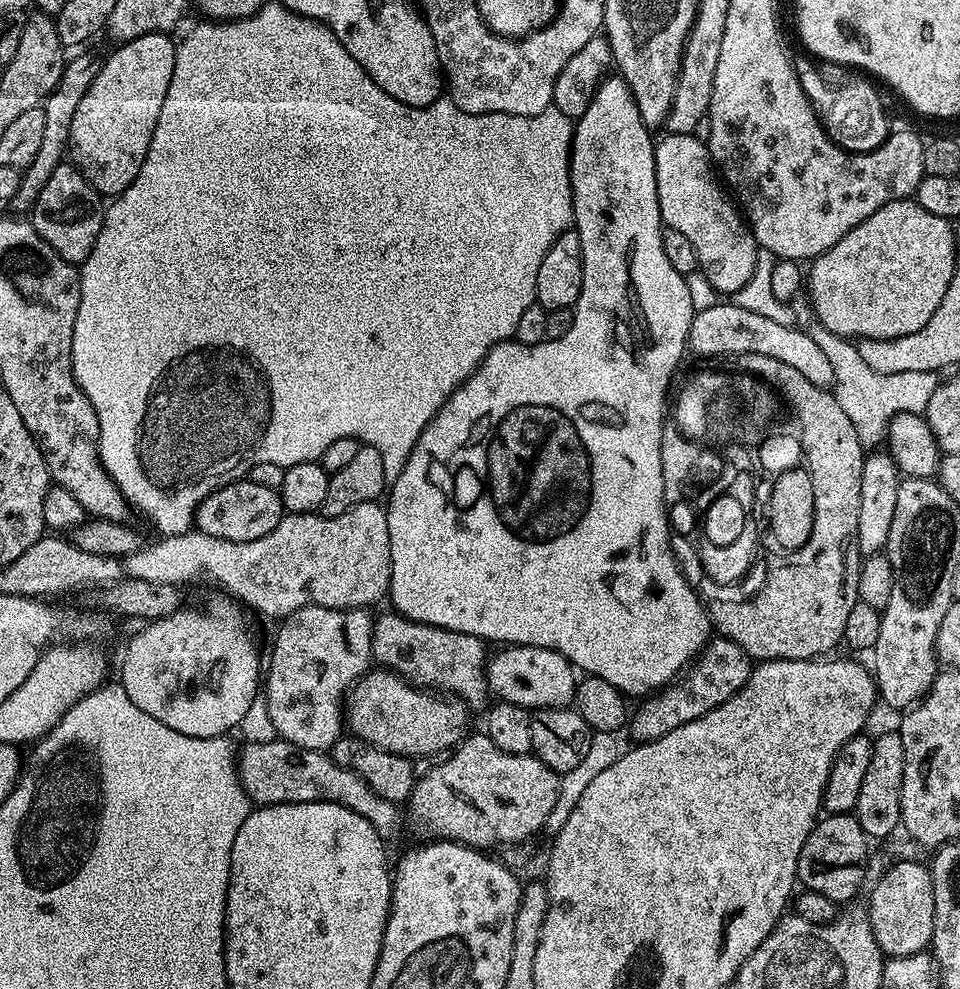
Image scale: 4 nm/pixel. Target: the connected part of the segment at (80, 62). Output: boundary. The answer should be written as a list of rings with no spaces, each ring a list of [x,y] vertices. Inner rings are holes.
[[[83,52],[76,54],[81,54],[81,56],[76,56],[73,60],[71,57],[65,63],[61,80],[43,100],[42,107],[46,114],[46,122],[42,126],[42,143],[34,162],[29,168],[23,169],[20,189],[16,197],[10,202],[11,207],[17,208],[17,210],[15,209],[17,213],[24,214],[31,209],[32,205],[36,203],[42,186],[46,186],[46,178],[50,178],[50,174],[54,174],[54,170],[62,163],[69,151],[70,122],[74,122],[74,113],[77,112],[78,105],[81,104],[83,96],[86,95],[86,90],[90,90],[90,82],[94,82],[102,63],[99,55],[96,57],[92,52]]]

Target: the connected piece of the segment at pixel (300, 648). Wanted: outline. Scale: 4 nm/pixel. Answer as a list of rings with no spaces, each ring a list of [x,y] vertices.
[[[302,606],[279,621],[276,641],[272,644],[272,665],[267,665],[262,696],[268,699],[268,720],[277,737],[315,752],[328,752],[346,728],[345,700],[356,681],[373,667],[372,626],[374,616],[362,608]]]

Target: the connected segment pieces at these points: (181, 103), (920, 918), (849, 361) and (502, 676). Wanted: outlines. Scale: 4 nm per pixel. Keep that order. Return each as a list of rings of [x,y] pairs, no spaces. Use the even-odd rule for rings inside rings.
[[[266,2],[266,3],[264,3],[264,5],[262,5],[262,6],[261,6],[261,8],[259,8],[259,9],[258,9],[258,11],[256,11],[256,12],[255,12],[255,13],[254,13],[254,14],[253,14],[253,16],[247,16],[247,17],[246,17],[246,18],[242,18],[242,19],[241,19],[241,20],[225,20],[225,21],[223,21],[223,22],[200,22],[200,23],[204,23],[204,24],[200,24],[200,25],[198,25],[198,26],[197,26],[197,28],[196,28],[196,29],[194,29],[194,30],[193,30],[193,32],[192,32],[192,33],[190,33],[190,34],[189,34],[189,36],[188,36],[188,37],[186,37],[186,38],[185,38],[185,40],[184,40],[184,41],[183,41],[183,40],[182,40],[182,39],[181,39],[181,40],[180,40],[180,41],[179,41],[179,43],[177,43],[177,45],[176,45],[176,57],[175,57],[175,58],[174,58],[174,74],[173,74],[173,75],[172,75],[172,76],[171,76],[171,78],[170,78],[170,90],[166,90],[166,98],[165,98],[165,100],[163,100],[163,102],[162,102],[162,111],[161,111],[161,112],[160,112],[160,113],[158,113],[158,126],[154,126],[154,134],[153,134],[153,135],[152,135],[152,137],[151,137],[151,138],[150,138],[150,146],[149,146],[149,147],[148,147],[148,149],[147,149],[147,150],[146,150],[146,158],[145,158],[145,159],[144,159],[144,161],[143,161],[143,162],[142,162],[142,170],[138,170],[138,178],[134,178],[134,182],[130,182],[130,186],[126,186],[126,190],[125,190],[125,191],[124,191],[124,192],[121,192],[121,193],[120,193],[120,195],[119,195],[119,196],[117,196],[117,197],[115,197],[115,199],[113,199],[113,200],[112,200],[112,201],[111,201],[111,203],[109,203],[109,204],[108,204],[108,205],[107,205],[107,208],[106,208],[106,211],[105,211],[105,214],[104,214],[104,225],[103,225],[103,226],[102,226],[102,230],[101,230],[101,231],[100,231],[100,233],[99,233],[99,234],[98,234],[98,238],[97,238],[97,239],[96,239],[96,241],[95,241],[95,242],[94,242],[94,246],[93,246],[93,247],[92,247],[92,249],[91,249],[91,250],[90,250],[90,254],[89,254],[89,255],[88,255],[88,257],[87,257],[87,258],[85,258],[85,260],[84,260],[84,263],[83,263],[83,265],[82,265],[82,267],[81,267],[81,268],[80,268],[80,269],[79,269],[79,274],[80,274],[80,305],[79,305],[79,306],[78,306],[78,318],[77,318],[77,319],[76,319],[76,321],[75,321],[75,322],[74,322],[74,342],[73,342],[73,343],[72,343],[72,373],[73,373],[73,374],[74,374],[74,378],[75,378],[75,379],[76,379],[76,385],[78,385],[78,387],[80,387],[80,388],[81,388],[81,390],[83,390],[83,391],[84,391],[84,393],[85,393],[85,394],[86,394],[86,398],[90,398],[90,402],[91,402],[91,403],[92,403],[92,405],[93,405],[93,406],[94,406],[94,410],[95,410],[95,411],[96,411],[96,413],[97,413],[97,414],[98,414],[98,430],[99,430],[99,431],[100,431],[100,460],[101,460],[101,461],[102,461],[102,462],[103,462],[103,464],[104,464],[104,468],[105,468],[105,469],[106,469],[106,471],[108,471],[108,473],[109,473],[109,474],[110,474],[110,478],[111,478],[111,479],[112,479],[112,481],[113,481],[113,482],[115,482],[115,484],[116,484],[116,485],[117,485],[117,486],[118,486],[118,490],[119,490],[119,491],[120,491],[120,492],[121,492],[121,493],[122,493],[122,495],[124,495],[124,497],[125,497],[125,498],[127,498],[127,499],[128,499],[128,502],[129,502],[129,505],[131,505],[131,507],[132,507],[132,508],[133,508],[133,509],[135,509],[135,511],[136,511],[136,508],[137,508],[137,510],[138,510],[138,511],[140,511],[140,512],[141,512],[141,514],[142,514],[142,515],[144,515],[144,516],[145,516],[145,518],[146,518],[146,519],[148,519],[148,520],[152,520],[152,524],[153,524],[153,526],[154,526],[154,527],[156,527],[156,528],[157,528],[157,530],[158,530],[158,531],[160,531],[160,533],[159,533],[159,535],[160,535],[160,536],[161,536],[161,537],[165,537],[165,536],[177,536],[177,535],[178,535],[178,534],[182,534],[182,533],[183,533],[183,532],[187,532],[187,531],[189,531],[189,529],[191,529],[191,528],[192,528],[192,527],[193,527],[193,524],[194,524],[194,521],[195,521],[195,519],[196,519],[196,507],[198,507],[198,506],[199,506],[199,504],[200,504],[200,503],[201,503],[201,502],[202,502],[202,501],[203,501],[203,500],[204,500],[204,499],[206,499],[206,497],[207,497],[207,496],[208,496],[208,495],[209,495],[209,494],[211,494],[211,493],[212,493],[212,492],[213,492],[213,491],[214,491],[214,490],[218,490],[218,489],[219,489],[219,488],[221,488],[221,487],[222,487],[222,486],[226,486],[226,485],[227,485],[227,484],[233,484],[233,483],[234,483],[234,481],[235,481],[235,480],[243,480],[243,479],[245,479],[245,477],[247,477],[247,475],[248,475],[248,471],[250,471],[250,469],[252,469],[252,468],[253,468],[253,467],[254,467],[254,466],[258,466],[258,465],[259,465],[259,464],[261,464],[261,463],[262,463],[262,462],[274,462],[274,463],[275,463],[275,464],[277,464],[277,465],[278,465],[278,466],[282,466],[282,467],[283,467],[283,468],[285,468],[285,469],[286,469],[286,468],[289,468],[289,467],[290,467],[290,466],[294,466],[294,465],[295,465],[295,464],[301,464],[301,463],[302,463],[302,462],[310,462],[310,461],[311,461],[311,460],[315,460],[315,461],[319,461],[319,458],[320,458],[320,456],[321,456],[321,454],[323,454],[323,452],[324,452],[324,451],[325,451],[325,450],[326,450],[326,446],[330,446],[330,442],[338,442],[338,438],[356,438],[356,439],[357,439],[357,440],[359,440],[359,441],[360,441],[360,443],[361,443],[361,445],[364,445],[364,446],[367,446],[367,447],[369,447],[369,448],[373,448],[373,449],[374,449],[374,450],[378,450],[378,454],[382,454],[382,462],[383,462],[383,463],[384,463],[384,465],[385,465],[385,466],[386,466],[386,470],[387,470],[387,471],[388,471],[388,479],[389,479],[389,481],[394,481],[394,480],[396,480],[396,479],[397,479],[397,478],[398,478],[398,474],[402,474],[402,470],[403,470],[403,469],[404,469],[404,467],[405,467],[405,466],[406,466],[406,462],[407,462],[407,461],[408,461],[408,459],[409,459],[409,458],[410,458],[410,454],[411,454],[411,453],[412,453],[412,451],[413,451],[413,450],[414,450],[414,446],[415,446],[415,445],[416,445],[416,443],[417,443],[417,442],[418,442],[418,438],[419,438],[419,437],[420,437],[420,435],[421,435],[421,434],[422,434],[422,430],[426,430],[426,426],[427,426],[427,425],[428,425],[428,424],[429,424],[429,423],[430,423],[430,421],[431,421],[431,420],[432,420],[432,419],[433,419],[433,418],[435,418],[435,417],[436,417],[436,415],[437,415],[437,414],[438,414],[438,410],[439,410],[439,409],[440,409],[440,407],[441,407],[441,406],[442,406],[442,405],[444,405],[444,404],[445,404],[445,402],[446,402],[446,401],[448,401],[448,399],[449,399],[449,398],[450,398],[450,394],[451,394],[451,393],[452,393],[452,392],[453,392],[453,390],[455,390],[455,389],[456,389],[456,388],[457,388],[457,386],[459,386],[459,384],[463,384],[463,383],[464,383],[464,381],[466,381],[466,380],[469,380],[469,378],[471,378],[471,377],[472,377],[472,376],[473,376],[473,374],[475,374],[475,373],[476,373],[476,368],[477,368],[477,367],[478,367],[478,365],[479,365],[479,364],[481,364],[481,363],[482,363],[482,362],[483,362],[483,360],[484,360],[484,359],[485,359],[485,358],[486,358],[486,354],[487,354],[487,353],[488,353],[488,352],[489,352],[489,350],[490,350],[490,349],[491,349],[491,348],[492,348],[492,347],[494,347],[494,345],[496,345],[496,344],[502,344],[502,343],[504,343],[504,341],[505,341],[505,340],[511,340],[511,339],[513,339],[513,337],[515,337],[515,334],[516,334],[516,327],[517,327],[517,326],[518,326],[518,322],[519,322],[519,320],[521,320],[521,319],[522,319],[522,314],[523,314],[523,313],[524,313],[524,312],[525,312],[525,310],[527,310],[527,309],[528,309],[528,307],[530,307],[530,306],[531,306],[531,304],[534,304],[534,303],[536,303],[536,283],[537,283],[537,282],[538,282],[538,266],[542,266],[542,258],[546,258],[546,250],[550,250],[550,246],[551,246],[551,245],[552,245],[552,243],[553,243],[553,242],[554,242],[554,241],[555,241],[555,240],[557,240],[557,238],[558,238],[558,237],[559,237],[559,236],[560,236],[560,234],[561,234],[561,233],[562,233],[562,232],[566,232],[566,231],[569,231],[569,229],[571,229],[571,228],[572,228],[572,227],[573,227],[573,224],[574,224],[574,221],[573,221],[573,218],[572,218],[572,183],[571,183],[571,182],[570,182],[570,170],[569,170],[569,169],[568,169],[568,159],[570,159],[570,158],[571,158],[571,157],[572,157],[572,134],[573,134],[573,131],[574,131],[574,121],[572,121],[572,120],[571,120],[571,119],[570,119],[570,118],[569,118],[569,117],[568,117],[568,116],[567,116],[567,115],[566,115],[566,114],[562,114],[562,113],[561,113],[561,112],[557,112],[557,111],[555,111],[555,110],[549,110],[549,111],[546,111],[546,112],[543,112],[543,113],[542,113],[542,114],[534,114],[534,115],[533,115],[533,116],[515,116],[515,115],[514,115],[514,114],[502,114],[502,113],[501,113],[501,112],[495,112],[495,113],[494,113],[494,114],[470,114],[470,113],[469,113],[469,112],[467,112],[467,111],[466,111],[466,110],[462,110],[462,109],[461,109],[461,108],[460,108],[460,107],[458,107],[458,106],[457,106],[457,104],[456,104],[456,103],[454,103],[454,101],[452,101],[452,99],[451,99],[451,98],[441,98],[441,99],[438,99],[438,100],[436,100],[436,101],[435,101],[435,102],[433,102],[433,103],[432,103],[432,104],[431,104],[431,105],[430,105],[430,106],[426,106],[426,107],[425,107],[425,108],[415,108],[415,107],[414,107],[414,106],[410,106],[410,105],[409,105],[409,104],[403,104],[403,103],[402,103],[402,102],[398,102],[398,98],[390,98],[390,94],[386,94],[386,90],[382,90],[382,89],[381,89],[381,88],[379,88],[379,87],[378,87],[378,85],[376,85],[376,83],[375,83],[375,82],[374,82],[374,81],[372,81],[372,79],[371,79],[371,78],[370,78],[370,74],[366,74],[366,70],[362,70],[362,66],[358,66],[358,62],[357,62],[357,61],[356,61],[356,60],[355,60],[355,59],[354,59],[354,57],[352,57],[352,55],[350,55],[350,53],[349,53],[349,52],[348,52],[348,51],[347,51],[347,50],[346,50],[346,46],[342,46],[342,42],[338,42],[338,38],[337,38],[337,37],[336,37],[336,35],[335,35],[335,34],[333,34],[333,32],[332,32],[332,31],[331,31],[331,30],[330,30],[330,29],[328,29],[328,27],[327,27],[327,26],[325,26],[325,25],[324,25],[324,24],[322,24],[322,23],[320,23],[320,21],[318,21],[318,20],[307,20],[307,19],[306,19],[306,18],[305,18],[305,16],[299,16],[299,15],[298,15],[298,14],[297,14],[297,12],[291,12],[291,10],[290,10],[290,9],[289,9],[289,8],[287,8],[287,6],[285,6],[285,5],[284,5],[284,4],[283,4],[283,3],[282,3],[282,2],[276,2],[276,4],[272,4],[272,2]]]
[[[900,860],[895,861],[891,865],[894,869],[894,876],[890,876],[890,930],[886,930],[882,936],[884,940],[890,936],[890,944],[883,944],[886,946],[886,951],[884,951],[885,957],[891,958],[894,956],[909,956],[910,954],[918,954],[919,952],[925,951],[931,945],[932,935],[934,934],[934,886],[932,885],[932,873],[930,871],[929,865],[927,863],[919,864],[916,860]]]
[[[819,324],[811,325],[808,331],[833,367],[833,396],[850,422],[854,423],[858,440],[866,450],[875,449],[883,443],[888,423],[896,413],[921,415],[927,411],[930,397],[940,381],[939,373],[912,370],[897,374],[880,374],[863,361],[862,354],[858,353],[856,344],[849,337],[834,334]]]
[[[518,644],[504,646],[486,664],[488,686],[493,697],[529,710],[566,708],[576,699],[577,669],[562,654],[545,648]]]

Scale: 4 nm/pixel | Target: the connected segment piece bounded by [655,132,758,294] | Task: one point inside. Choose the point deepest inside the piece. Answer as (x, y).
(691, 201)

